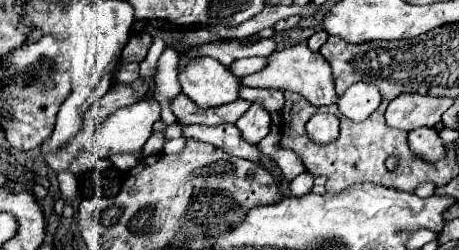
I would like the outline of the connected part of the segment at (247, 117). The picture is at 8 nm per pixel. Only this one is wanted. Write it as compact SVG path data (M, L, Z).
M253 102L251 108L237 120L237 128L249 144L259 144L271 130L271 116L263 106Z

